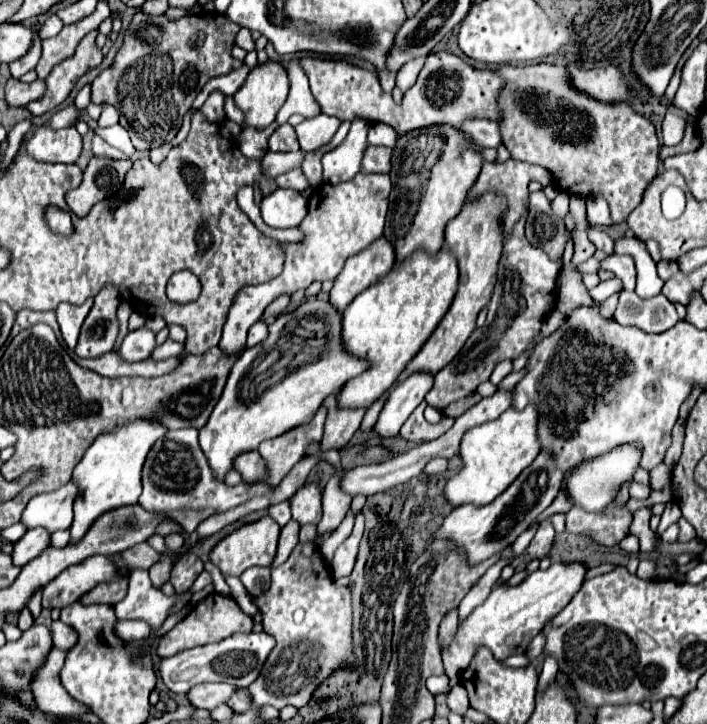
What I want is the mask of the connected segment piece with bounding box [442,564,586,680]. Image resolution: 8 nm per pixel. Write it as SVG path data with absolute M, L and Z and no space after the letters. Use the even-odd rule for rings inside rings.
M552 564L548 570L536 570L526 576L518 586L496 584L484 604L476 606L474 612L458 626L456 638L448 650L444 650L442 660L446 676L460 678L474 656L476 646L486 646L492 650L496 660L506 660L512 654L524 654L532 638L574 598L580 590L586 568L582 564Z

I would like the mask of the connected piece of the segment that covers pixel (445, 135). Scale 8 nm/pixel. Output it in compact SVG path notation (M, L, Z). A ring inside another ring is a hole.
M448 124L418 128L396 140L390 170L390 210L386 216L384 236L394 244L398 262L408 258L416 248L424 248L430 254L442 248L444 228L462 210L482 164L484 158L476 150L472 138ZM434 152L440 152L436 162L432 156Z

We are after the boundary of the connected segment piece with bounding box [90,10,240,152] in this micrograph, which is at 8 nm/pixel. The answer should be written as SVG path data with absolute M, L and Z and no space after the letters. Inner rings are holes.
M142 10L134 14L134 20L124 36L124 44L116 54L114 64L100 72L92 82L92 104L108 102L120 114L120 124L128 130L132 144L140 152L150 152L162 144L170 144L178 134L184 114L190 110L194 98L200 94L204 84L216 76L228 74L234 70L232 46L238 34L238 24L228 20L224 14L204 12L204 14L190 14L180 20L168 20L166 16L150 16ZM156 30L162 30L160 40L156 42Z

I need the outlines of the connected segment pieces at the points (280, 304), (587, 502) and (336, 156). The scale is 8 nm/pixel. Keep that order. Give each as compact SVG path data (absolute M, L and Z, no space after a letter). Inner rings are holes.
M282 294L278 296L272 304L268 304L268 308L264 310L264 318L270 318L270 316L278 316L290 302L290 294Z
M622 444L614 448L614 452L608 452L606 456L598 456L594 460L578 464L572 476L568 478L568 492L570 492L570 500L574 500L574 506L582 506L586 512L600 512L606 504L610 504L616 498L618 488L626 480L632 480L640 456L642 452L636 450L632 444Z
M355 119L351 122L350 130L345 140L330 154L324 156L324 180L330 184L346 182L351 180L361 168L364 150L368 148L366 134L371 124L362 119ZM352 168L352 174L350 174Z

